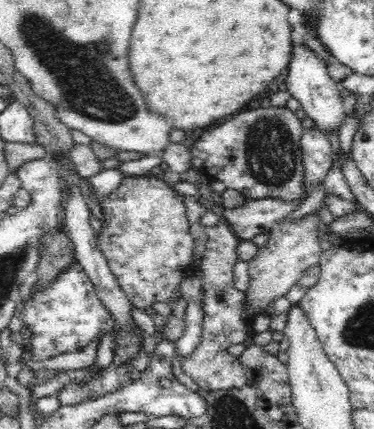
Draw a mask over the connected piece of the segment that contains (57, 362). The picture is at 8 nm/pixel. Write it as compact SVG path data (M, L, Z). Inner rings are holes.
M97 335L97 339L93 339L87 347L83 347L81 351L73 351L73 353L64 353L51 357L51 359L43 360L25 360L24 354L20 357L21 364L25 364L33 370L46 369L81 369L81 367L89 367L95 361L97 345L103 335Z

